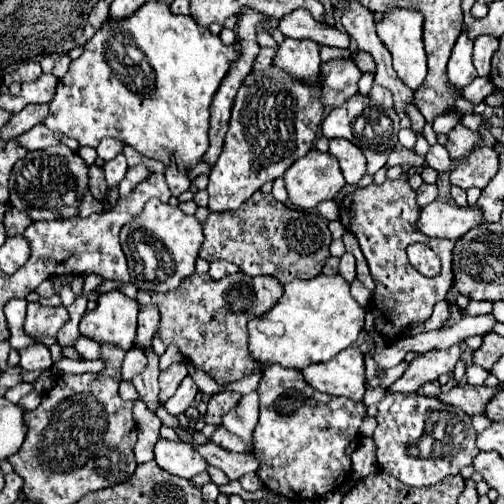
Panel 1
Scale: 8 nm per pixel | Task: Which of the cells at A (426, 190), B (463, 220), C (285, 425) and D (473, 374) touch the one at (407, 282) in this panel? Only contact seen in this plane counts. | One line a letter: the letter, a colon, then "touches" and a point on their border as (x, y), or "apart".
A: touches (416, 201)
B: touches (427, 235)
C: apart
D: apart

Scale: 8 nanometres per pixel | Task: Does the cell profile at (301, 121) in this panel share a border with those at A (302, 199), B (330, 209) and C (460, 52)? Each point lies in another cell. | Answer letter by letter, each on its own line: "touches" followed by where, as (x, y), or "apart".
A: touches (296, 160)
B: apart
C: apart

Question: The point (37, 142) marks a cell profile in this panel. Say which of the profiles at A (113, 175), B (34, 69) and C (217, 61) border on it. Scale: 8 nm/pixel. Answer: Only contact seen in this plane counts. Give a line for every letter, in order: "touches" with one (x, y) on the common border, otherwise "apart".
A: apart
B: apart
C: touches (51, 130)

